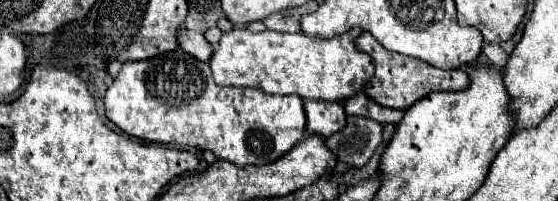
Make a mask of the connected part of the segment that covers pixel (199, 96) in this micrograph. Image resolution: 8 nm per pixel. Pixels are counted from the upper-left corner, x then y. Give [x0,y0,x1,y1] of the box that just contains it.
[104,49,304,167]

